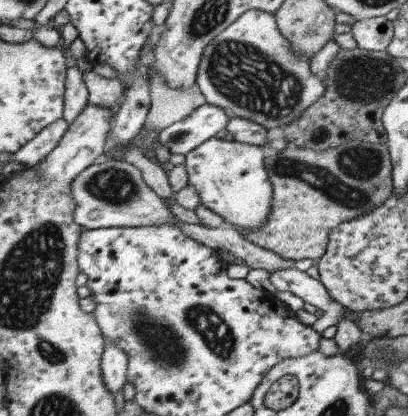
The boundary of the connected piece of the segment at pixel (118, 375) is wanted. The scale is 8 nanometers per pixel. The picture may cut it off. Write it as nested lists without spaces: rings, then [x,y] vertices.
[[[106,341],[106,352],[102,356],[102,371],[107,388],[111,392],[119,392],[128,380],[128,364],[130,357],[115,345],[115,342]]]

